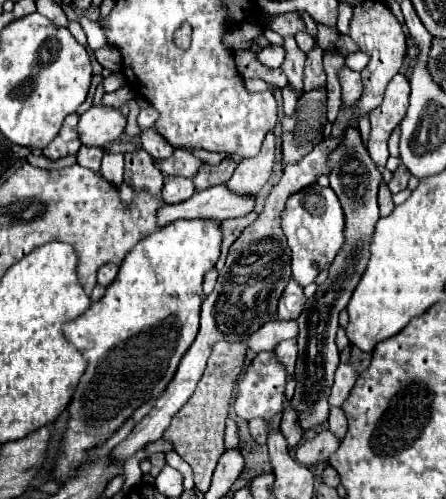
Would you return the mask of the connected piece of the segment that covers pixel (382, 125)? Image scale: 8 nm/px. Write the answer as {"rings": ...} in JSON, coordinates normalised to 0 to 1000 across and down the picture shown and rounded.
{"rings":[[[890,148],[863,180],[859,208],[832,224],[832,277],[823,297],[827,313],[845,333],[863,333],[872,317],[868,281],[881,257],[908,232],[913,212],[917,212],[917,164],[908,160],[904,148]]]}

